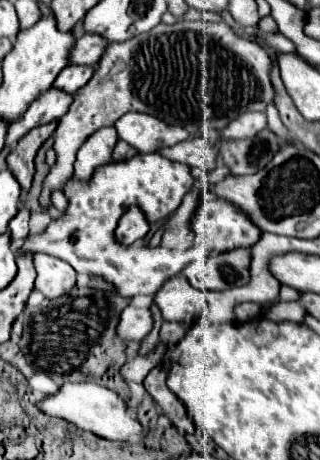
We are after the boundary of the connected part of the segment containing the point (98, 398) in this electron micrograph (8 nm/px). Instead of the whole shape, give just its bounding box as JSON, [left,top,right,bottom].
[41,382,149,442]

